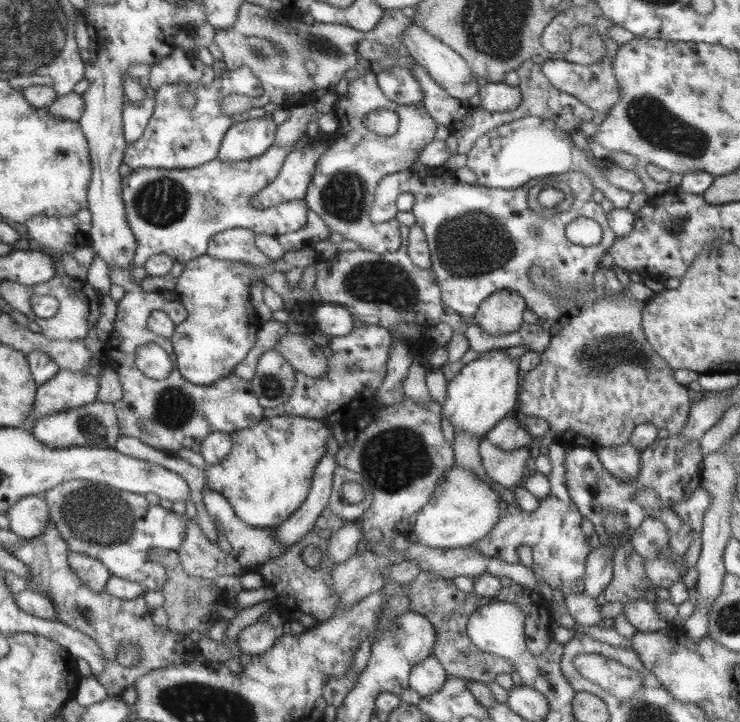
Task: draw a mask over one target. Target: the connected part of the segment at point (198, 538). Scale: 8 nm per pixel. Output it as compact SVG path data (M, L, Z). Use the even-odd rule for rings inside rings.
M195 517L189 518L184 541L176 551L190 576L216 580L224 575L241 576L245 571L231 552L224 552L216 543L210 542Z

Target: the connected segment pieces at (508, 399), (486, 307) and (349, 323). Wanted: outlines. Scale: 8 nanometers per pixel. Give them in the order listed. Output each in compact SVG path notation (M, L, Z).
M495 349L482 354L477 360L464 364L460 372L448 383L443 416L448 418L453 428L458 428L476 438L484 436L500 420L516 414L519 402L518 382L520 371L518 361L505 353L506 350Z
M502 289L484 300L472 318L483 332L491 336L504 336L521 328L526 306L524 297L518 291Z
M322 302L314 312L314 321L318 330L326 337L342 337L351 334L355 317L342 305Z

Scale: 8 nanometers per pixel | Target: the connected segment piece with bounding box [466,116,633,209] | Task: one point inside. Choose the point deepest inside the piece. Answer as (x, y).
(508, 156)

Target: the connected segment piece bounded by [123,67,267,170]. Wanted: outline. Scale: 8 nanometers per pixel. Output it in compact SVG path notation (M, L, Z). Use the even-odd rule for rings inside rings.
M248 67L228 69L220 77L215 77L210 84L186 88L179 83L164 84L155 91L155 106L150 122L146 124L140 138L126 147L123 163L133 170L139 168L184 169L194 168L216 159L222 138L227 130L236 123L256 117L266 117L264 107L254 107L233 116L222 113L222 99L230 94L260 96L263 86L257 76ZM192 90L196 103L188 109L182 107L180 94Z

